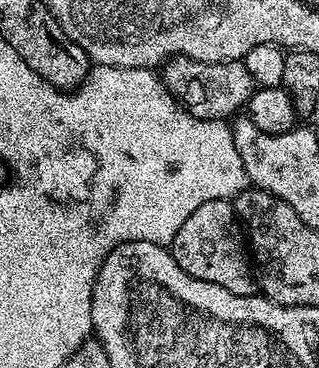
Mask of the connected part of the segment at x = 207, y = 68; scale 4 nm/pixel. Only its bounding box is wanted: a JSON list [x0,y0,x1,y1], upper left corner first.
[164,58,256,120]

